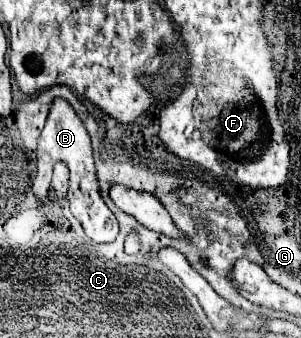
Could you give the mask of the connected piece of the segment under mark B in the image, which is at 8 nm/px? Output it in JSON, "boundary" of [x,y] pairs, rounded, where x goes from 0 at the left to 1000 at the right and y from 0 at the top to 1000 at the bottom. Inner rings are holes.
{"boundary":[[[179,293],[173,317],[166,317],[166,340],[153,352],[153,376],[140,382],[140,399],[126,411],[126,453],[173,464],[179,476],[206,476],[233,500],[233,559],[226,559],[233,624],[272,660],[286,695],[319,719],[379,713],[392,695],[392,654],[332,577],[299,405],[286,393],[279,364],[266,358],[266,346],[252,340],[252,328],[239,322],[239,311],[226,299]]]}

